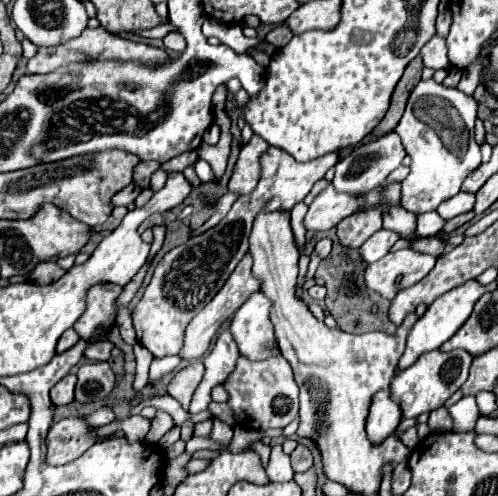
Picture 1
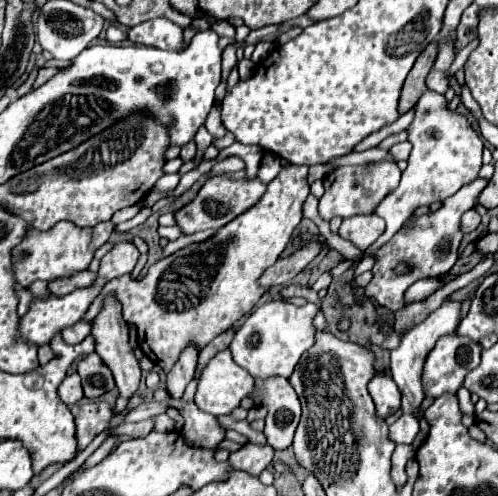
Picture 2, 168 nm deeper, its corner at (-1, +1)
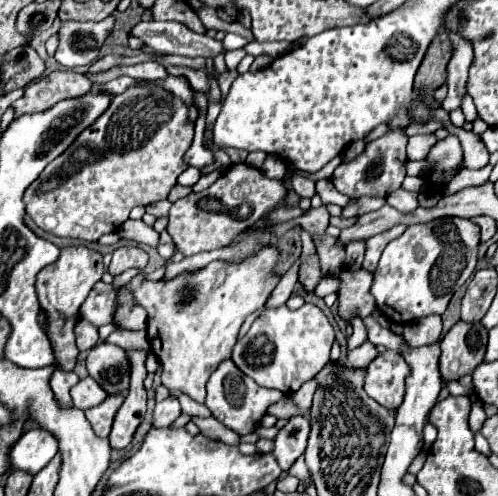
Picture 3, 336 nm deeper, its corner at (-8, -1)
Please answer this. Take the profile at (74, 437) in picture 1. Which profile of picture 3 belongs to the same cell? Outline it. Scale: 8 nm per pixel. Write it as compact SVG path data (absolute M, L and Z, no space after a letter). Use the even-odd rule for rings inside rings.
M108 396L100 406L94 406L94 408L88 408L84 410L88 422L92 424L94 432L100 436L100 438L108 438L110 434L110 428L112 428L112 420L118 412L118 408L122 406L124 402L124 396Z

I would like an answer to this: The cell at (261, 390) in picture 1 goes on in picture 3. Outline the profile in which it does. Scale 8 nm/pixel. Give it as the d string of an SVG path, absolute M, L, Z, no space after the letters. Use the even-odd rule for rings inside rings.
M298 414L298 416L290 416L288 424L284 428L280 428L280 432L276 434L272 454L284 472L288 472L288 468L294 464L294 460L300 454L304 454L308 432L310 432L308 418Z

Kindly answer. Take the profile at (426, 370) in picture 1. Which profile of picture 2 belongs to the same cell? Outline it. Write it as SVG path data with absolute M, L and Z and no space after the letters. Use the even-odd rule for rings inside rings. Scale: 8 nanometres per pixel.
M459 334L441 336L429 352L423 368L425 394L437 398L445 392L457 392L467 372L477 368L481 344Z

